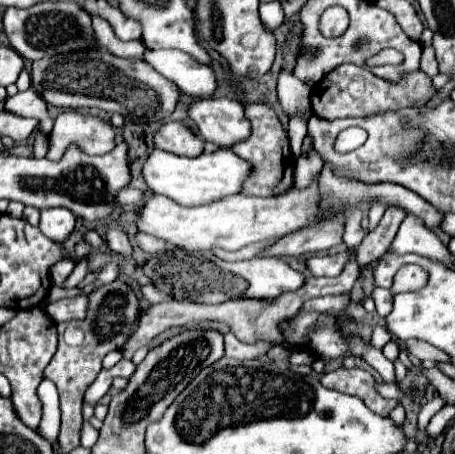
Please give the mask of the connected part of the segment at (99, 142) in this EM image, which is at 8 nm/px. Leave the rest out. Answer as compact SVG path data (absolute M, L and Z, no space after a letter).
M75 111L61 113L49 135L49 161L59 161L69 145L77 145L87 155L103 155L115 147L115 131L109 121L99 117L83 117Z

